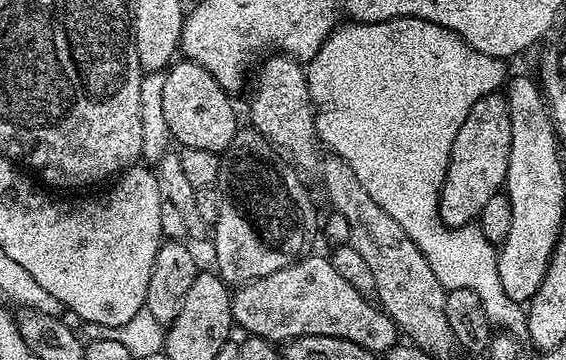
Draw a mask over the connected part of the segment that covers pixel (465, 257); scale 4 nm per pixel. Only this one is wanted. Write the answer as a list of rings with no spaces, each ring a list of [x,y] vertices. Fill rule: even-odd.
[[[401,16],[399,20],[385,20],[375,24],[346,22],[343,28],[342,25],[335,27],[334,31],[330,33],[330,37],[324,42],[324,46],[320,46],[317,54],[305,65],[305,70],[310,102],[314,110],[314,129],[318,131],[319,141],[325,147],[327,144],[333,155],[348,162],[348,166],[352,166],[356,178],[360,178],[360,186],[364,186],[364,190],[368,190],[372,202],[376,202],[376,206],[380,206],[380,210],[384,210],[384,214],[392,214],[392,218],[396,218],[396,222],[400,222],[404,234],[408,234],[408,238],[412,238],[412,242],[416,242],[420,254],[424,254],[424,258],[428,258],[428,266],[432,266],[432,274],[436,274],[440,286],[444,286],[447,292],[467,288],[480,294],[491,325],[498,327],[499,324],[502,327],[499,329],[503,333],[515,338],[522,338],[527,335],[527,309],[512,298],[508,298],[508,294],[504,294],[504,286],[500,283],[500,270],[498,269],[498,248],[490,244],[478,226],[465,224],[462,228],[449,228],[438,213],[438,199],[442,193],[448,162],[452,154],[452,142],[456,142],[456,134],[460,134],[460,126],[464,126],[464,118],[468,118],[468,110],[472,110],[472,106],[476,106],[476,102],[480,102],[480,98],[484,98],[489,92],[498,92],[507,83],[506,66],[508,66],[506,60],[497,60],[488,54],[480,54],[480,50],[468,46],[468,42],[464,42],[456,33],[444,26],[420,18]]]

